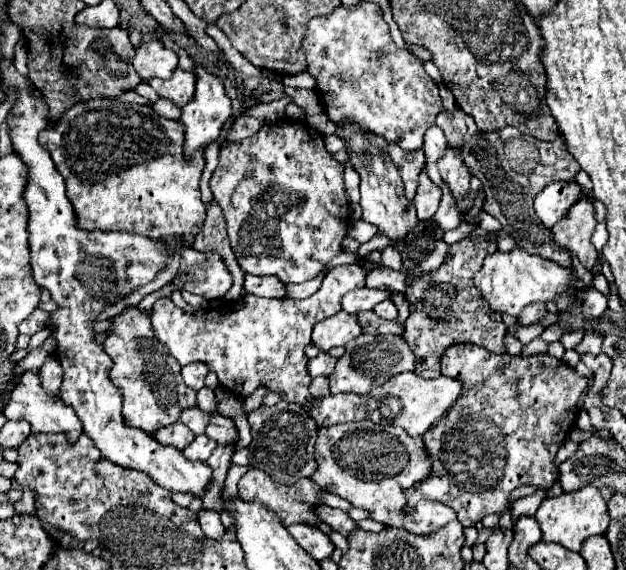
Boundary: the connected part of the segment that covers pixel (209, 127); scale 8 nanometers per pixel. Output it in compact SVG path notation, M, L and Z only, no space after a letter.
M195 63L193 73L197 77L195 97L193 97L193 101L189 101L183 107L183 115L181 115L181 123L185 125L185 155L187 157L191 157L197 149L203 151L211 141L215 141L219 137L223 123L231 115L231 99L225 95L225 89L223 89L223 83L219 81L219 77L209 73L207 69L203 69L199 63Z

